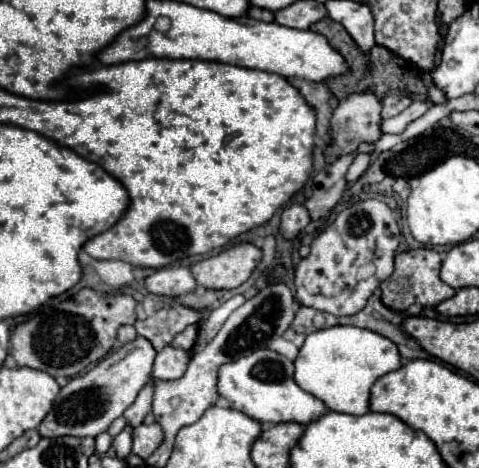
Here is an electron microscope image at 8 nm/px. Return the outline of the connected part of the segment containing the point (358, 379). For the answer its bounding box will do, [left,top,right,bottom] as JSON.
[295,326,401,414]

